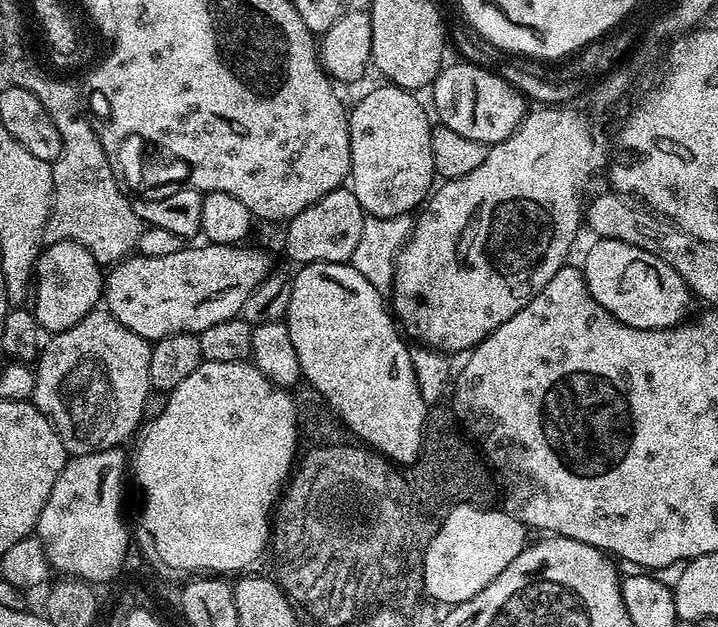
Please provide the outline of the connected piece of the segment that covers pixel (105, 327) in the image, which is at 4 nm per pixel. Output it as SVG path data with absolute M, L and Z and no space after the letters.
M94 310L70 330L55 333L37 359L33 403L54 426L68 454L84 456L103 449L121 447L136 430L152 392L149 382L151 343L127 330L106 310Z

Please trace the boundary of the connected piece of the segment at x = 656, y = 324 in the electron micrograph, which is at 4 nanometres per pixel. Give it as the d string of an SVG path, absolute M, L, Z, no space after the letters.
M597 239L595 243L584 256L582 271L594 302L603 310L626 326L646 331L675 328L687 317L684 315L694 303L694 297L686 282L682 282L680 275L666 266L662 258L654 258L654 254L638 246L630 246L630 242Z

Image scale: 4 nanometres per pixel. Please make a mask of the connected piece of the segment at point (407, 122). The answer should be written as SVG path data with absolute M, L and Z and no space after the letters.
M391 82L381 83L381 88L368 92L348 113L350 130L350 187L354 198L363 206L369 217L394 218L415 213L427 201L437 179L434 170L434 154L430 154L430 134L434 127L428 121L429 109L424 109L406 88L398 88Z

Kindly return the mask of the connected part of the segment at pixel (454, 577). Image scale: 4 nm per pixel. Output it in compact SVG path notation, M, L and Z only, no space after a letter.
M471 503L456 505L442 522L438 534L430 538L430 546L426 546L424 592L432 595L438 603L444 604L443 606L461 604L474 598L474 594L486 590L486 586L490 586L490 582L494 582L494 578L498 578L498 574L502 574L502 570L506 570L506 566L510 566L510 562L514 562L514 558L518 558L518 554L526 547L526 529L522 522L515 520L506 510L488 511L492 510L484 506L473 506Z

